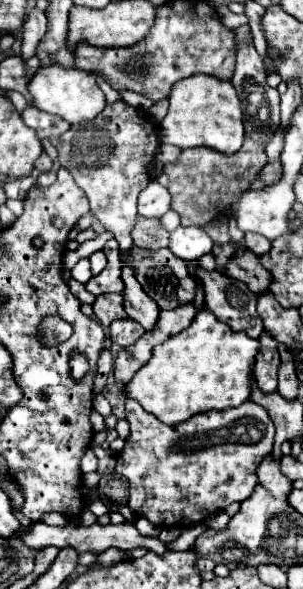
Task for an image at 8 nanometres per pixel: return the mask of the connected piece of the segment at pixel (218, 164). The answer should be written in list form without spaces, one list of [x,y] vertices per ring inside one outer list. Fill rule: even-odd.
[[[249,135],[245,137],[243,149],[233,155],[225,155],[207,147],[183,149],[175,163],[165,165],[165,173],[169,175],[169,193],[173,197],[171,209],[181,217],[183,227],[203,227],[213,217],[227,213],[229,207],[239,201],[241,193],[249,189],[249,183],[255,179],[265,163],[267,161],[263,147]]]

